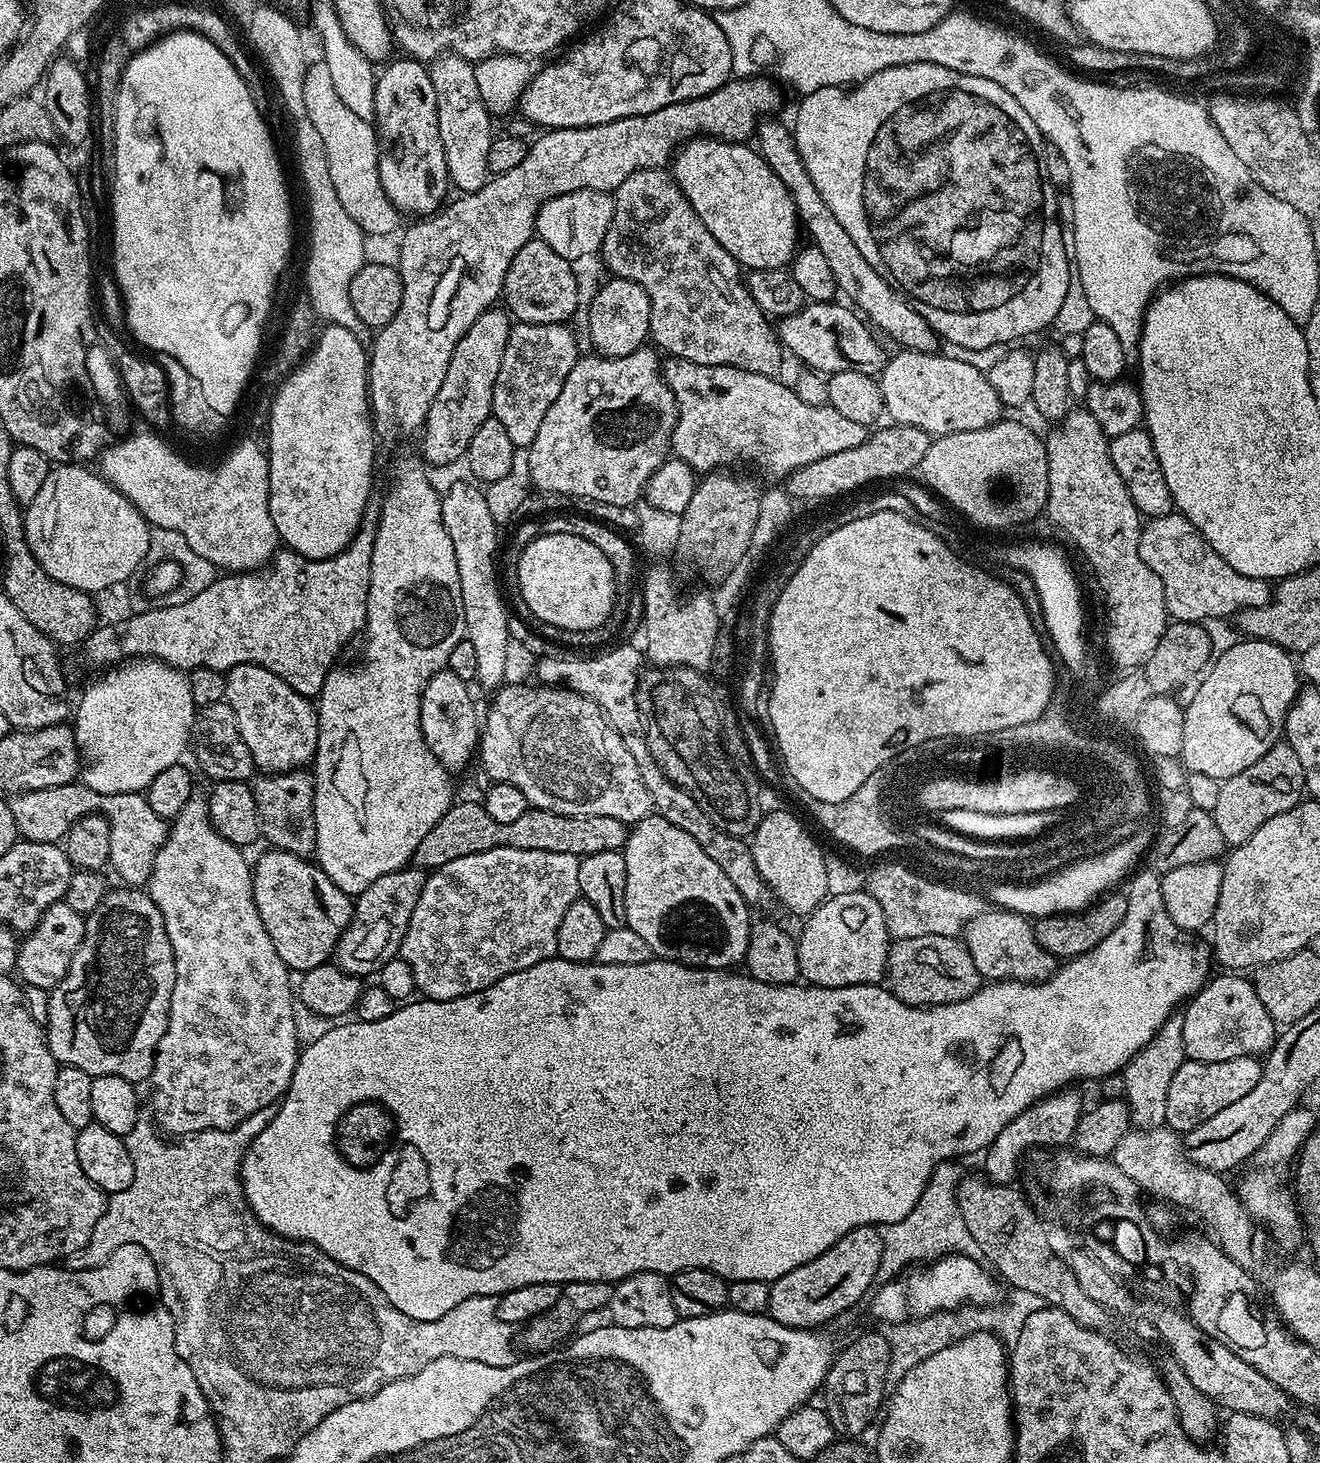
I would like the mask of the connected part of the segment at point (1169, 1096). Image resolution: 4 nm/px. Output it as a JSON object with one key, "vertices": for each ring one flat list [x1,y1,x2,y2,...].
{"vertices":[[1255,1056,1230,1058,1226,1062,1206,1062,1185,1059,1182,1066,1178,1066,1178,1074,1170,1082,1170,1090,1166,1093,1166,1118,1165,1125,1174,1132,1186,1134,1206,1118,1214,1118,1226,1106,1238,1102,1258,1086,1258,1078,1262,1078,1263,1063]]}

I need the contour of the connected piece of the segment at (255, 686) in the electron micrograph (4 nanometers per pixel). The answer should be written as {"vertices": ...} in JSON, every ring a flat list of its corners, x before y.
{"vertices":[[235,664,226,673,224,700,230,710,234,710,242,742,252,751,261,773,295,772,315,761,318,746,316,704,286,686,278,674,257,664]]}

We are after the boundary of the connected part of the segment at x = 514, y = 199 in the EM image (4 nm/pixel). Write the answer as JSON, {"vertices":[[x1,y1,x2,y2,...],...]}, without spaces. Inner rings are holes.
{"vertices":[[767,75,732,78,710,94,662,106,662,110,654,110,645,116,618,118,614,122,589,128,541,131,541,136,529,143,526,158,522,158,514,170,495,173,478,191,461,195,456,198,460,200,452,205,449,203,431,216,417,219,408,229,405,227,398,261,402,278,402,306,398,306,398,314,390,318,388,325,375,333,376,341,370,344,368,357,368,398,375,431,380,434,419,433,423,429,434,397,438,390,442,390,446,366,450,366,454,346,458,346,466,330,474,326,474,318,481,316,501,299,506,270,510,270,514,254,518,254,518,250,533,239,536,215,547,200,574,190,615,193,616,188,630,178,630,174,643,168,664,168,681,146,697,137,729,140,735,144,747,141,755,133,757,124,779,110,780,91,781,85]]}

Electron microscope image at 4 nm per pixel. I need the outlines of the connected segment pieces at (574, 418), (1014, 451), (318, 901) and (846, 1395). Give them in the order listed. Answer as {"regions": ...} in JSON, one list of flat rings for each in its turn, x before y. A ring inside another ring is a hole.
{"regions":[[[640,347,625,357,591,355,581,355,574,370,566,374,566,382,562,382,562,391,554,398,554,406,546,410,546,418,542,418,542,426,538,426,538,438,534,438,526,450,532,488,567,498,580,496,581,501,597,500,630,507,643,497,644,487,652,475,669,459,674,426,680,417,678,406,664,381,661,357,651,347]],[[1007,418,980,431,958,431,933,439,918,476,949,504,949,509,980,528,1016,528,1030,523,1048,507,1047,445,1032,429]],[[277,848,267,851,254,860,252,900,258,906,262,926,266,926,278,958,293,973,303,974,333,959,336,944,352,920,354,900,338,890,311,859]],[[864,1332,856,1336,844,1349,835,1353,832,1365,824,1379,822,1389,822,1407,828,1413,828,1421,841,1437,860,1438,872,1424,872,1419,879,1417,886,1400,886,1389,890,1381,890,1342,881,1332]]]}

